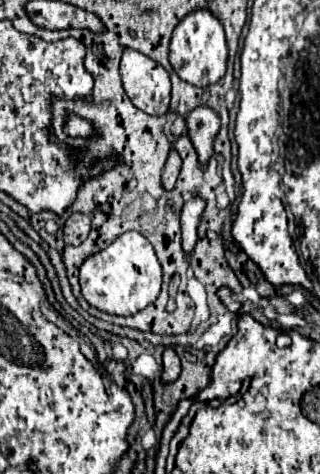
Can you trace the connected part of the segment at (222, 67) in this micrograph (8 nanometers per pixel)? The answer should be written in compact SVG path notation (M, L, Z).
M200 9L186 15L176 26L170 42L170 64L174 72L194 86L210 86L224 78L226 74L228 48L222 24L208 9Z

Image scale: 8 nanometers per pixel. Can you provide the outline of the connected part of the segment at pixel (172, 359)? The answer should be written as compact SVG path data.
M172 348L164 350L162 358L162 384L170 384L178 374L178 354Z

